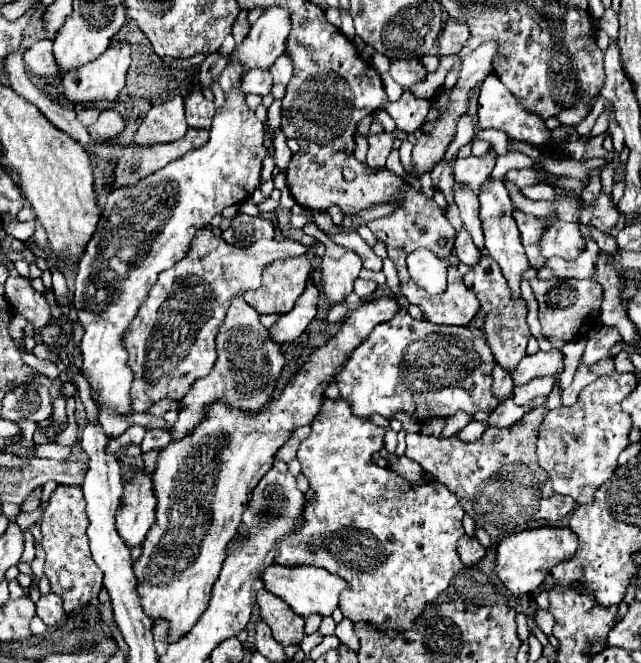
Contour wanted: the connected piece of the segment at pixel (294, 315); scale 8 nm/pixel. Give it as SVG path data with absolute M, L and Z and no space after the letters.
M310 280L304 294L298 298L296 306L288 314L282 314L280 320L270 328L272 338L276 338L276 342L280 342L280 344L294 342L306 330L310 320L314 318L316 300L318 300L318 290L314 288L314 284Z

